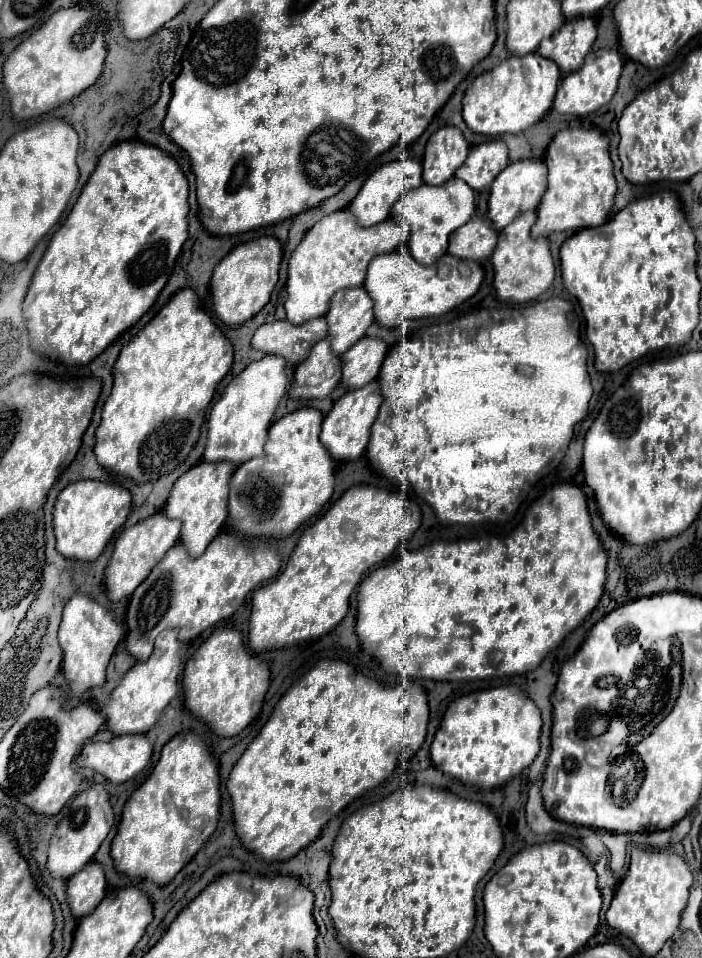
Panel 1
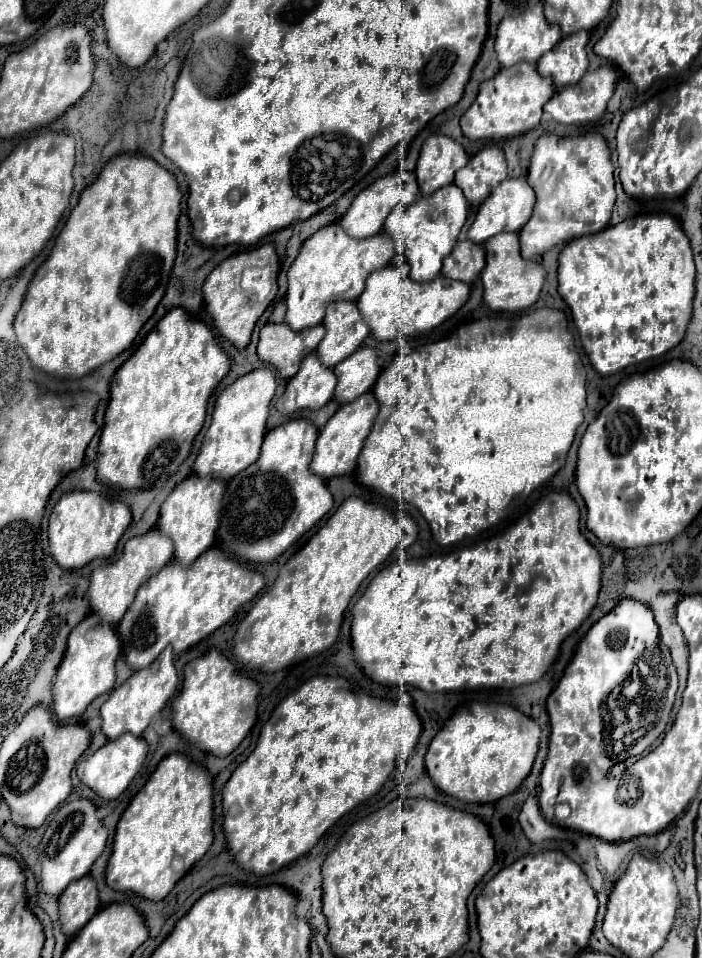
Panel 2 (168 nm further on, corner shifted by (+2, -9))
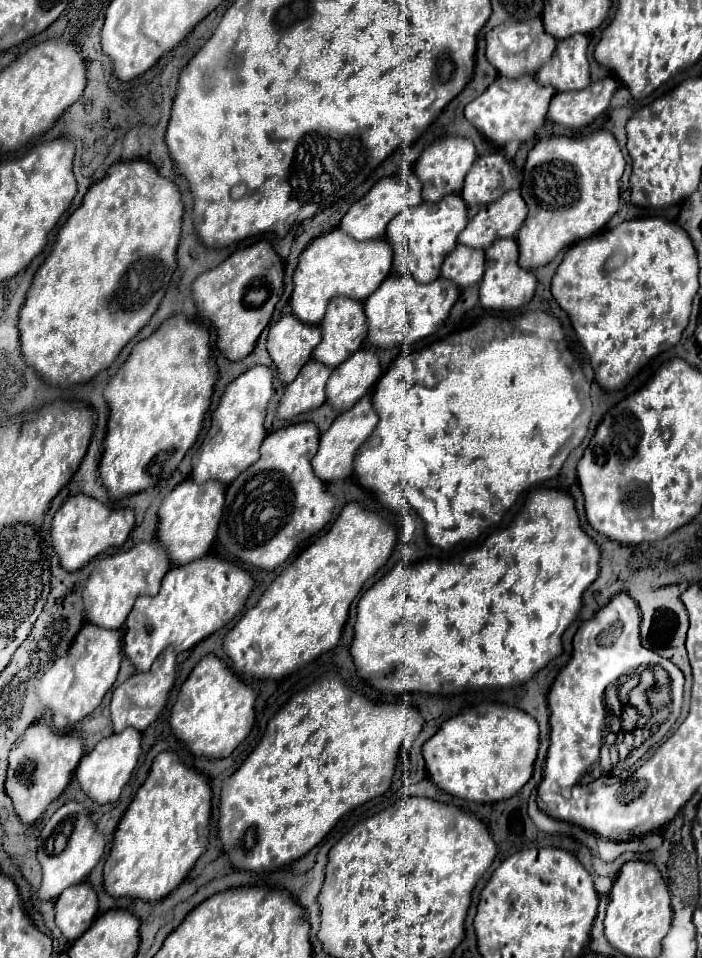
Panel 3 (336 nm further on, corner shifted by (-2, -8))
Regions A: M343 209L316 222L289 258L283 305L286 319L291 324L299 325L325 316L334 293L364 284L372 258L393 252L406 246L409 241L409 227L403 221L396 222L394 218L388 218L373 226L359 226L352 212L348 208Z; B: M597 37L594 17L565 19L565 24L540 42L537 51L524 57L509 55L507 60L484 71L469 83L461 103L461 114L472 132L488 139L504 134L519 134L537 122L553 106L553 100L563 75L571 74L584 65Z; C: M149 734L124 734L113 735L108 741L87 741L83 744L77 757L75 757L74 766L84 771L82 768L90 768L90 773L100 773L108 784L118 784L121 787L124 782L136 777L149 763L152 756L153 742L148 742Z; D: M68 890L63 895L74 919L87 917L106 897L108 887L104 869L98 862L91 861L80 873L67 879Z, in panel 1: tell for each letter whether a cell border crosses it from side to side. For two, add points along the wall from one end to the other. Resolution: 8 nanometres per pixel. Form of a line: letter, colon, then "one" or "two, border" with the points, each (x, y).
A: one
B: two, border (536, 53), (551, 59), (562, 75)
C: one
D: one

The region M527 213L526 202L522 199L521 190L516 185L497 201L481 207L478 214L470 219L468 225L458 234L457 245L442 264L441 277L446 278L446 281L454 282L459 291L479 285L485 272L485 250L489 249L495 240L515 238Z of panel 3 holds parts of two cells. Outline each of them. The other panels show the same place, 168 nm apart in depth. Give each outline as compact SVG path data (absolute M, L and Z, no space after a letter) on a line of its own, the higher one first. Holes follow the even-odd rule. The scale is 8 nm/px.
M514 185L497 201L484 205L458 234L457 243L487 250L495 240L515 238L528 210L521 190Z
M457 243L445 258L441 267L441 277L454 282L459 291L479 285L485 272L486 253L483 248L469 248Z

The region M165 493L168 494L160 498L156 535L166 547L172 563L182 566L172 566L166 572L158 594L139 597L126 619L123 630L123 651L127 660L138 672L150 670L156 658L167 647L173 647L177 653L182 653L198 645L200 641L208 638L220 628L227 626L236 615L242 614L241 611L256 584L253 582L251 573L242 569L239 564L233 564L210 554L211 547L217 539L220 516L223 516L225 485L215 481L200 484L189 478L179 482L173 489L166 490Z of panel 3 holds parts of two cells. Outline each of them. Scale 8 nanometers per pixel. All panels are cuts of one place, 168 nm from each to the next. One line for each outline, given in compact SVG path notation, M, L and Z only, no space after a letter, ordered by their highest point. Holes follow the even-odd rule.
M189 478L165 493L168 494L160 498L156 535L166 547L172 563L185 565L210 554L217 539L220 516L223 516L225 485L215 481L200 484Z
M212 554L182 566L172 566L164 576L158 594L139 597L130 611L123 630L125 657L134 665L135 671L146 672L167 647L175 648L177 653L190 650L220 628L227 626L236 615L242 614L241 611L255 584L251 573L242 569L239 564Z

